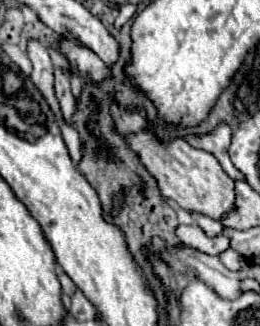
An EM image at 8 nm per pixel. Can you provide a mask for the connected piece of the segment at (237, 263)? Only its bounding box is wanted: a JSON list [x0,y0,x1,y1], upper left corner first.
[219,249,243,271]

